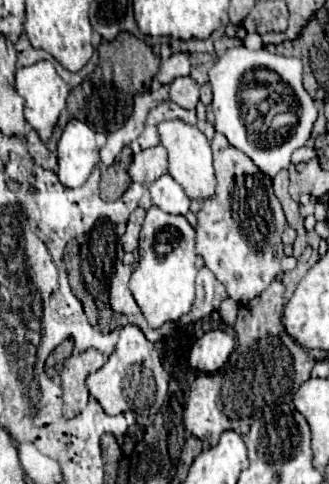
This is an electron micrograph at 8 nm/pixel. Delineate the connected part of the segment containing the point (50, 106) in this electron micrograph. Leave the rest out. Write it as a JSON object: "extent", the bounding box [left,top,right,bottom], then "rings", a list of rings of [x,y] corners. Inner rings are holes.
{"extent":[16,60,70,142],"rings":[[[40,60],[32,66],[22,66],[22,68],[16,70],[16,90],[26,100],[24,102],[26,122],[38,132],[42,142],[46,142],[52,136],[52,130],[58,122],[58,116],[66,106],[66,96],[70,92],[68,84],[58,76],[56,68],[48,60]]]}

